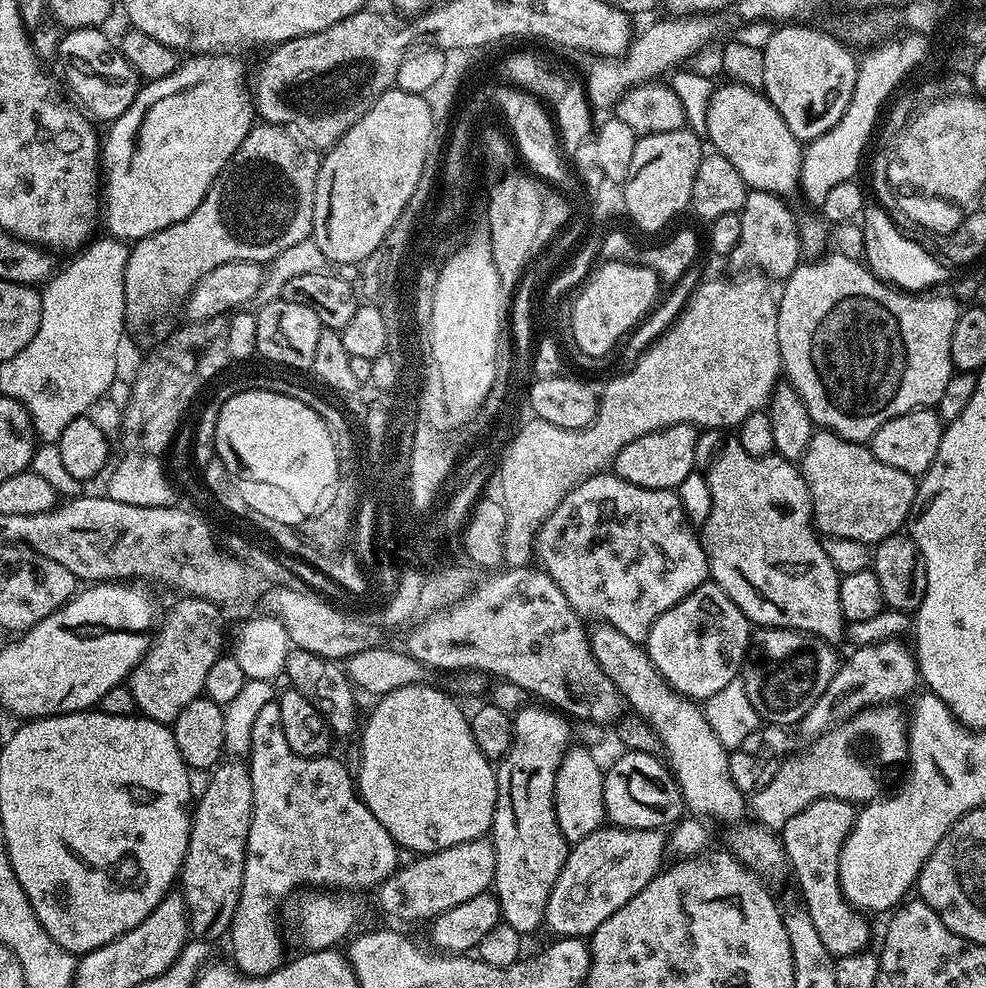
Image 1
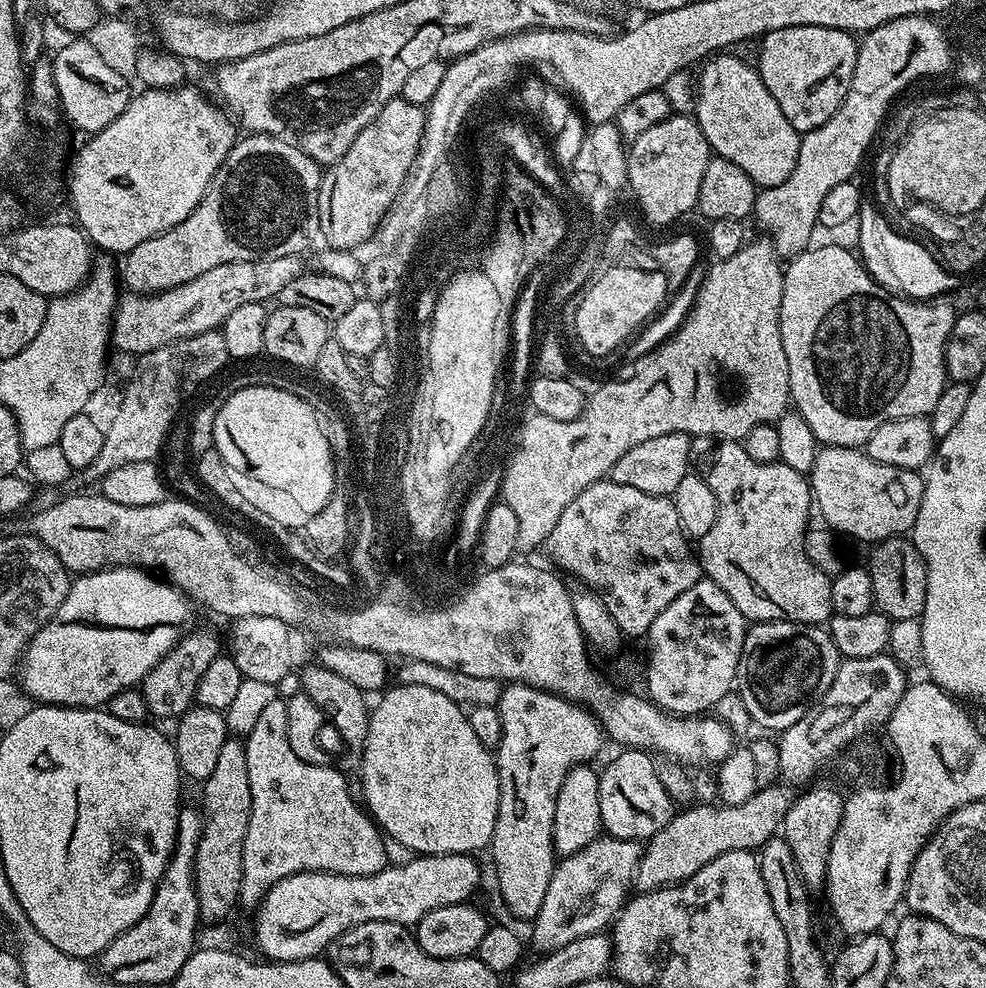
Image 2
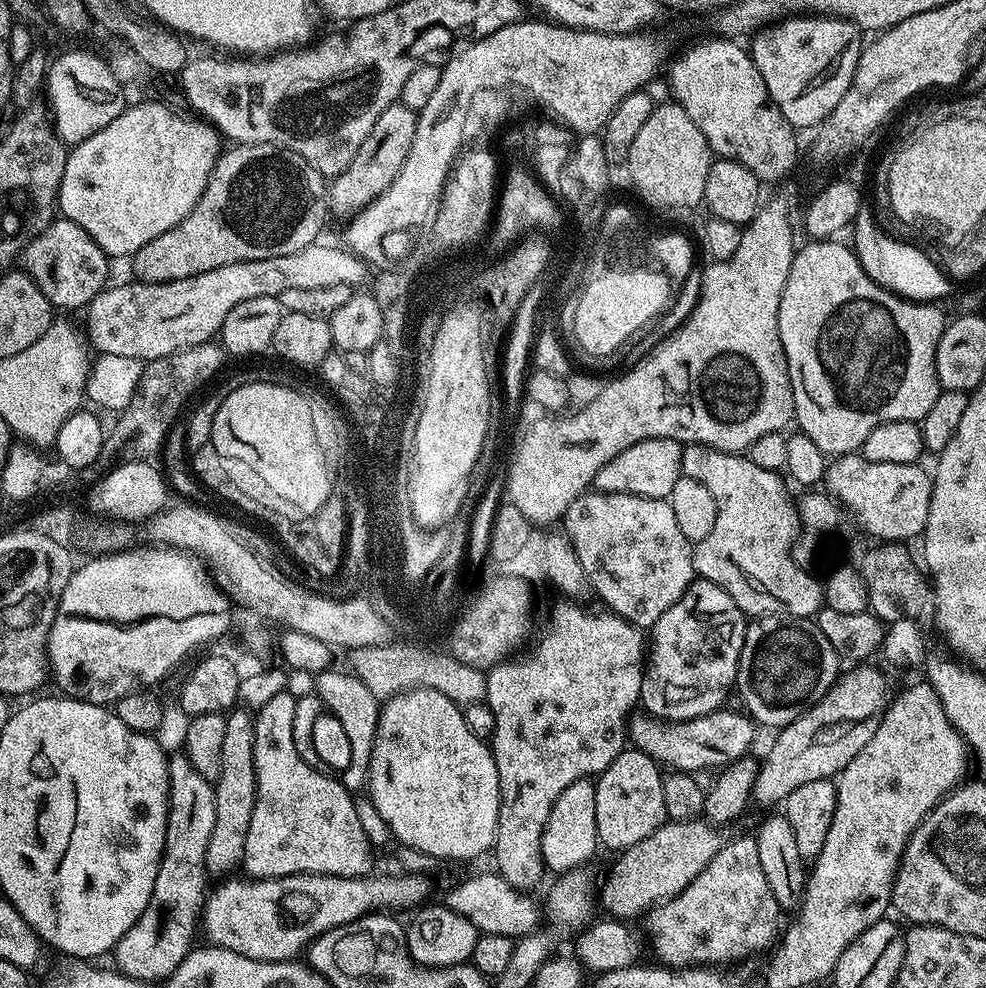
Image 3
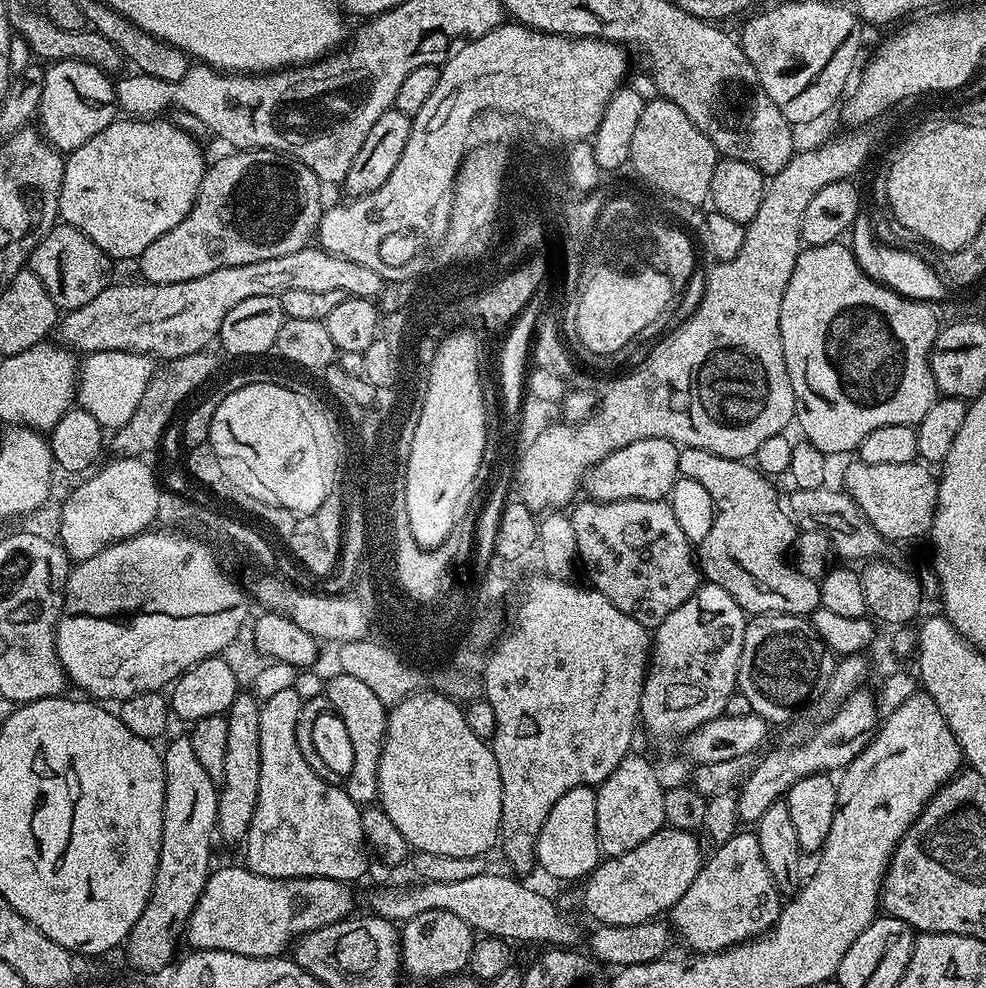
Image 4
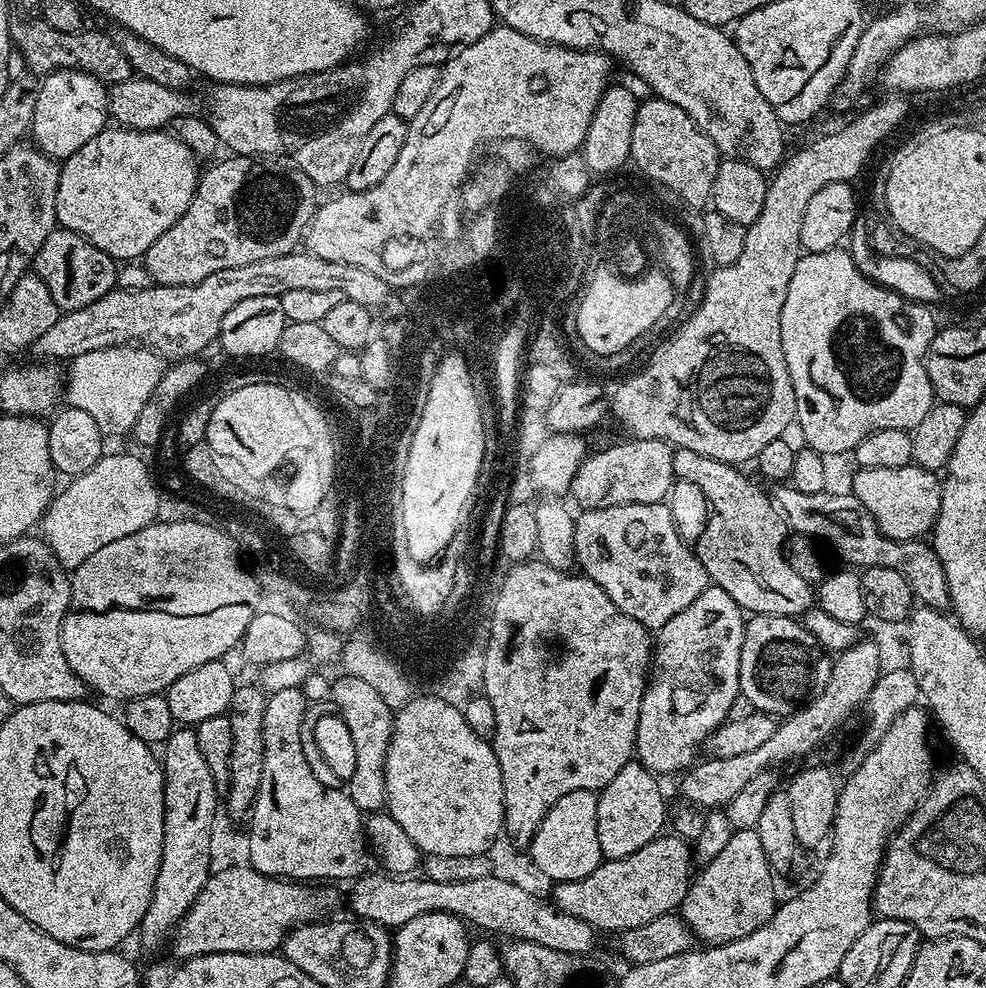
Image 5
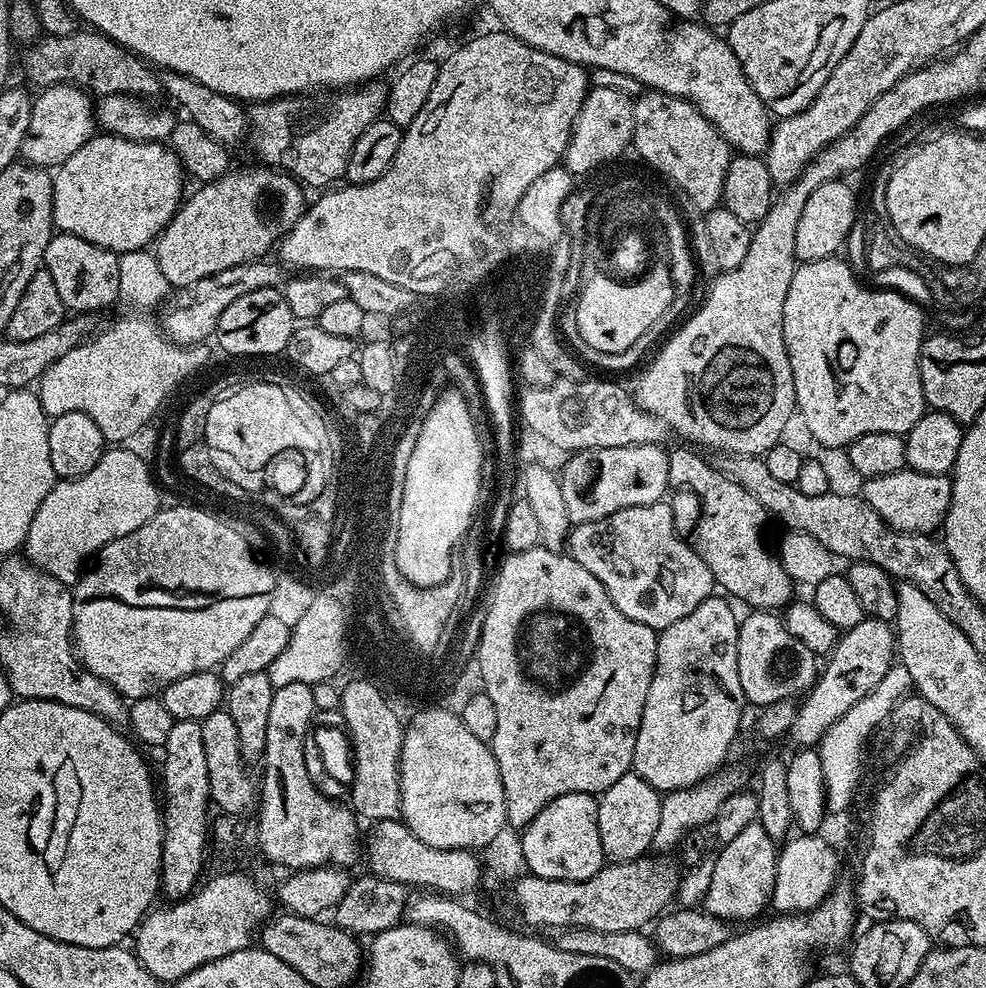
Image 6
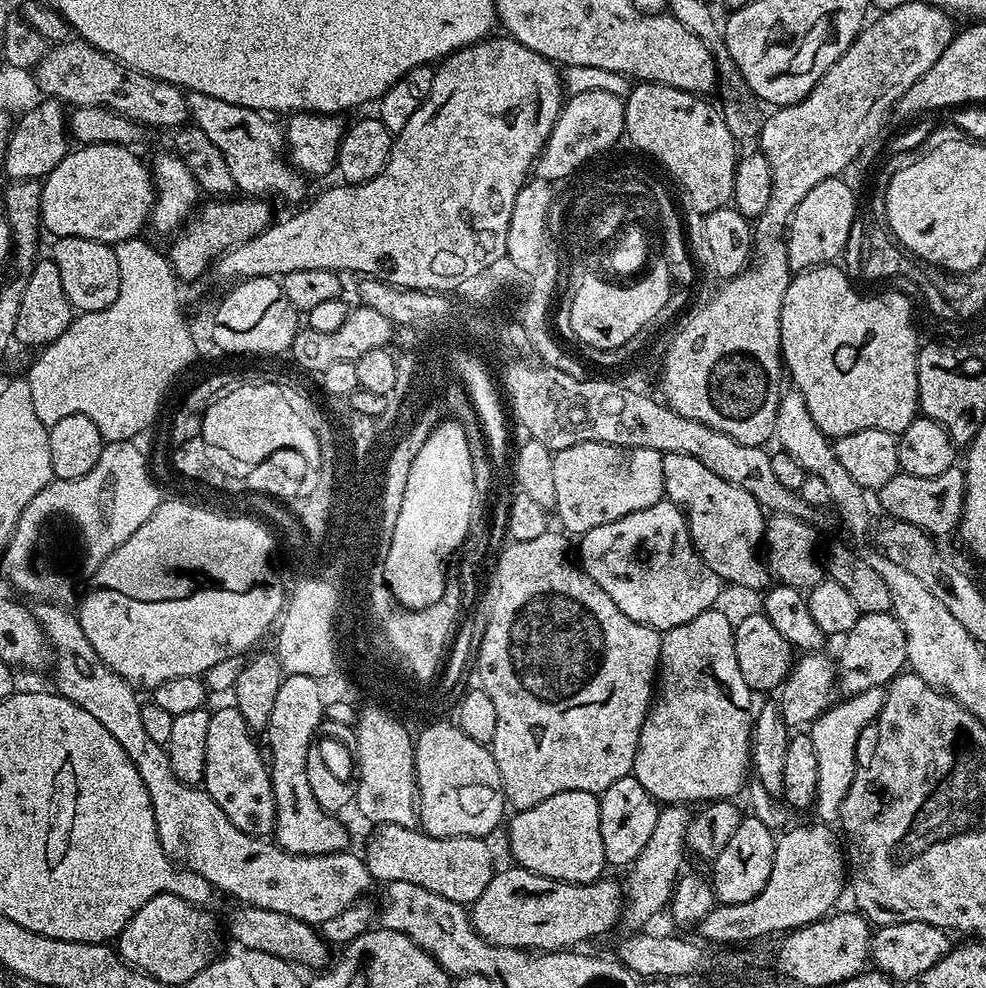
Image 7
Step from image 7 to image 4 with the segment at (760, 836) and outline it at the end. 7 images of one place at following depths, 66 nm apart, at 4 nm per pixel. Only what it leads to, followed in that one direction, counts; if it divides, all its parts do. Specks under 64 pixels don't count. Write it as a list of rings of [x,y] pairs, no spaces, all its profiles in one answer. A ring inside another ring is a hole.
[[[737,831],[716,850],[713,856],[711,853],[705,859],[694,882],[690,882],[690,890],[686,890],[686,894],[682,894],[682,898],[670,909],[670,917],[672,916],[672,924],[676,927],[677,934],[696,954],[722,952],[763,937],[775,925],[782,907],[781,894],[776,888],[776,883],[770,878],[770,870],[766,870],[766,862],[762,862],[762,850],[758,846],[755,831]]]

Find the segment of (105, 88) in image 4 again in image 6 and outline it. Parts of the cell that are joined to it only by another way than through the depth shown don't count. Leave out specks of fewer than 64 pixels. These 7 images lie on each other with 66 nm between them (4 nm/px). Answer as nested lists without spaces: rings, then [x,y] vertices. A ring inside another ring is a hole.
[[[55,84],[39,95],[32,101],[29,130],[20,147],[20,156],[27,163],[52,170],[64,164],[94,134],[94,100],[77,84]]]

